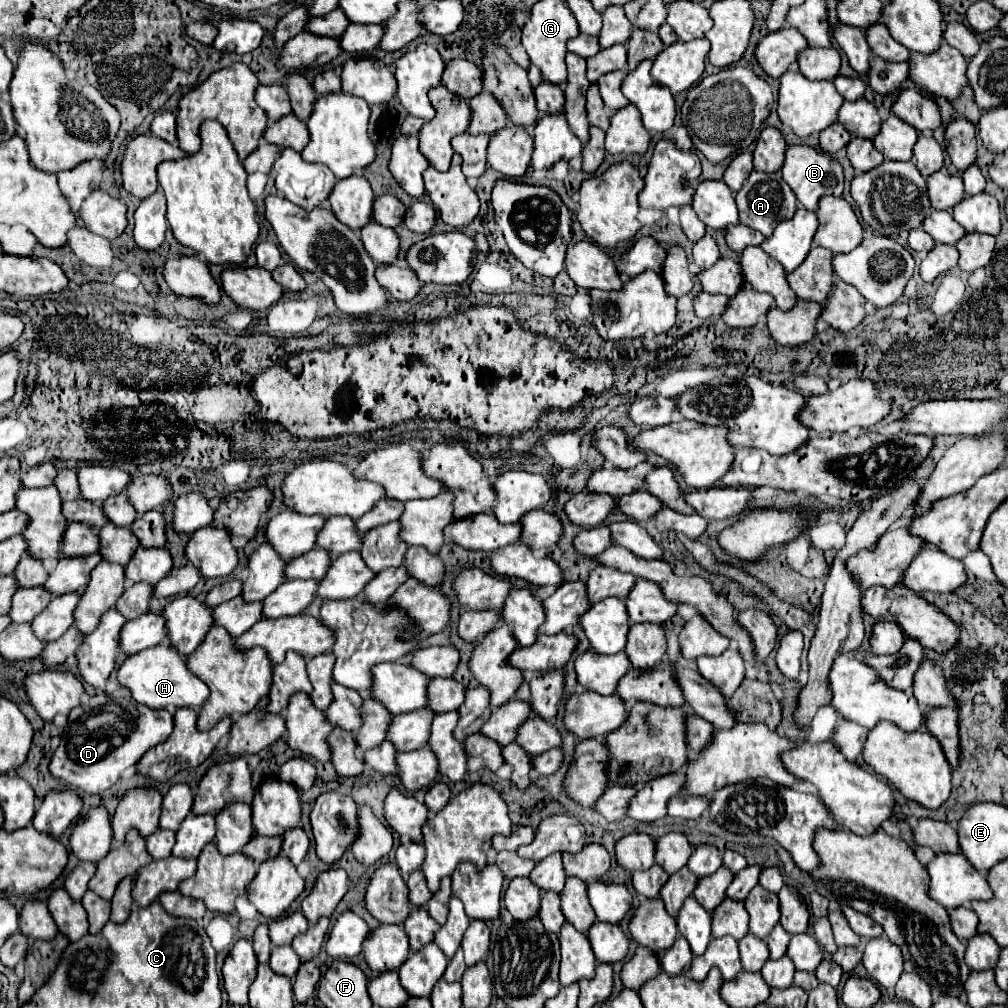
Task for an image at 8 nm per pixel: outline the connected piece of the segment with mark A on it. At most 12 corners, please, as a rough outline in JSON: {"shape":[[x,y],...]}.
{"shape":[[752,171],[736,193],[740,223],[770,237],[792,219],[792,189]]}

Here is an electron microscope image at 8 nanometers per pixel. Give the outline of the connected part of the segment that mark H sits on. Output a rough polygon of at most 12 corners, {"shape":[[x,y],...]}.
{"shape":[[162,643],[116,673],[150,709],[198,709],[210,695]]}

